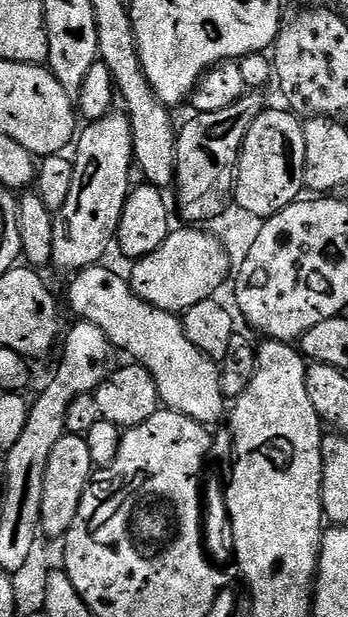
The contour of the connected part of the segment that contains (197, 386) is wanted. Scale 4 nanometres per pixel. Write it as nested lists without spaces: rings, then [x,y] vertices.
[[[102,267],[83,268],[73,273],[71,280],[74,281],[66,296],[70,299],[75,317],[100,326],[115,349],[123,348],[133,363],[148,370],[156,382],[158,399],[165,407],[201,424],[214,426],[221,416],[223,419],[228,408],[227,397],[220,390],[218,364],[188,342],[182,321],[175,313],[144,302],[130,288],[130,281],[125,275],[117,276]]]

